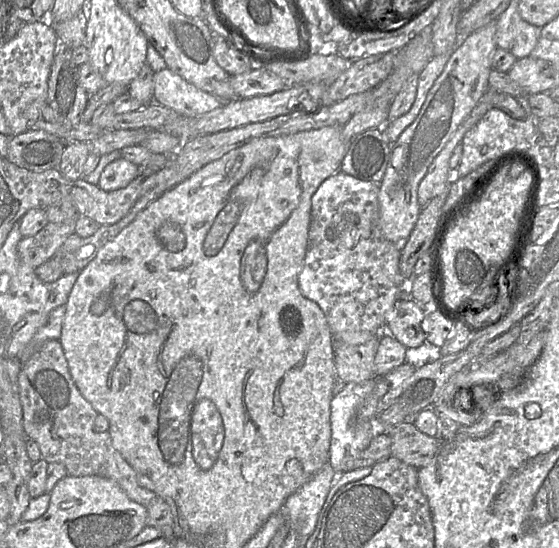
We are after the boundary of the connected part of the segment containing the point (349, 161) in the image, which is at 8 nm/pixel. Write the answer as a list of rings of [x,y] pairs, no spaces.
[[[382,128],[369,129],[348,143],[340,171],[380,185],[388,165],[390,146]]]

